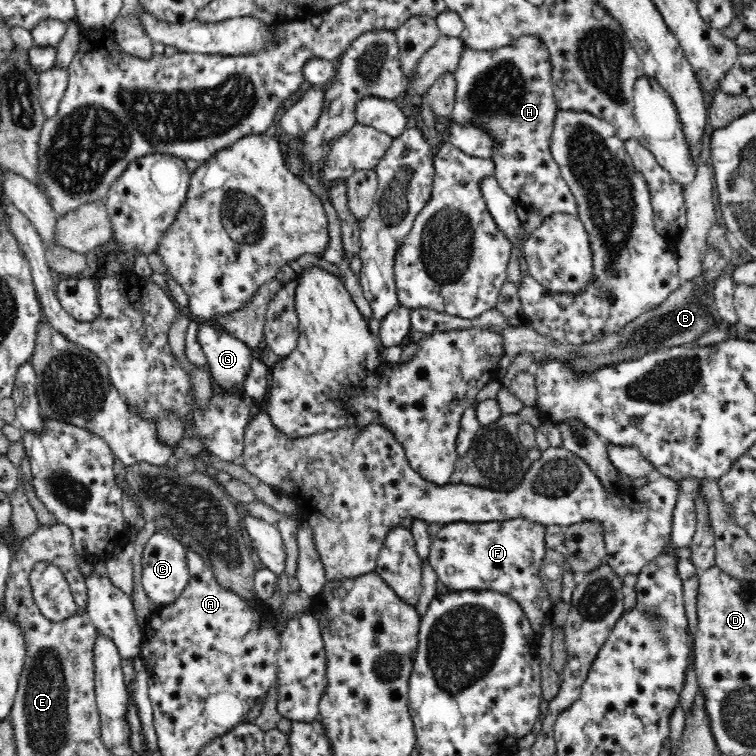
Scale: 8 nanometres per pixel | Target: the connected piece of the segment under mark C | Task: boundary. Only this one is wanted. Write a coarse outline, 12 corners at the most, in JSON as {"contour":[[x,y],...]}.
{"contour":[[156,532],[144,544],[141,583],[172,604],[188,584],[187,550]]}

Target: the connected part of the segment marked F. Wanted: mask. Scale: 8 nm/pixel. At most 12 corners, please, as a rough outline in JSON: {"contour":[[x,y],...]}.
{"contour":[[452,522],[428,559],[449,591],[495,590],[539,637],[544,525]]}

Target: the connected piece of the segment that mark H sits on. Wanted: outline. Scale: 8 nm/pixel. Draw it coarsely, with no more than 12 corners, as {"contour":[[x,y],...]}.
{"contour":[[524,34],[464,48],[449,120],[499,140],[500,188],[577,215],[551,154],[552,57]]}

